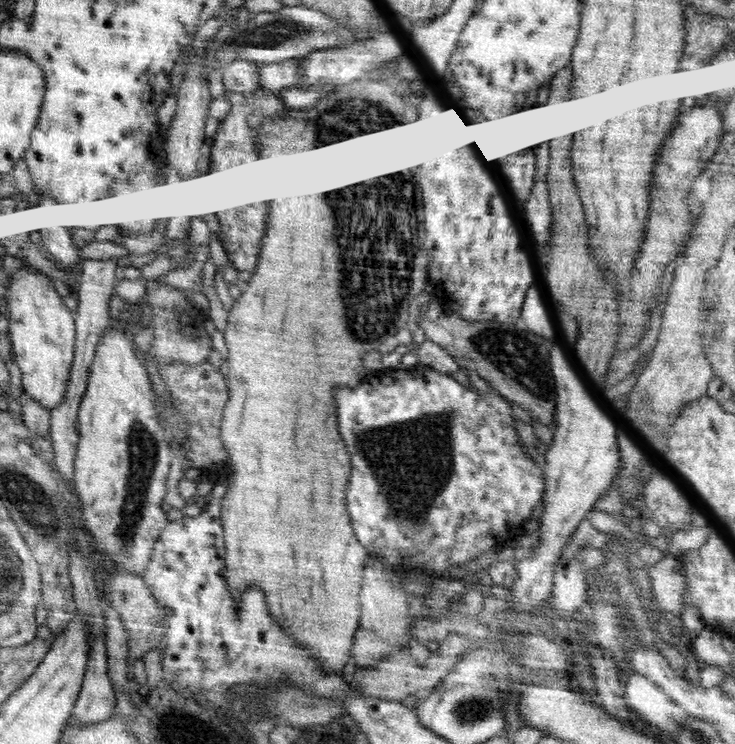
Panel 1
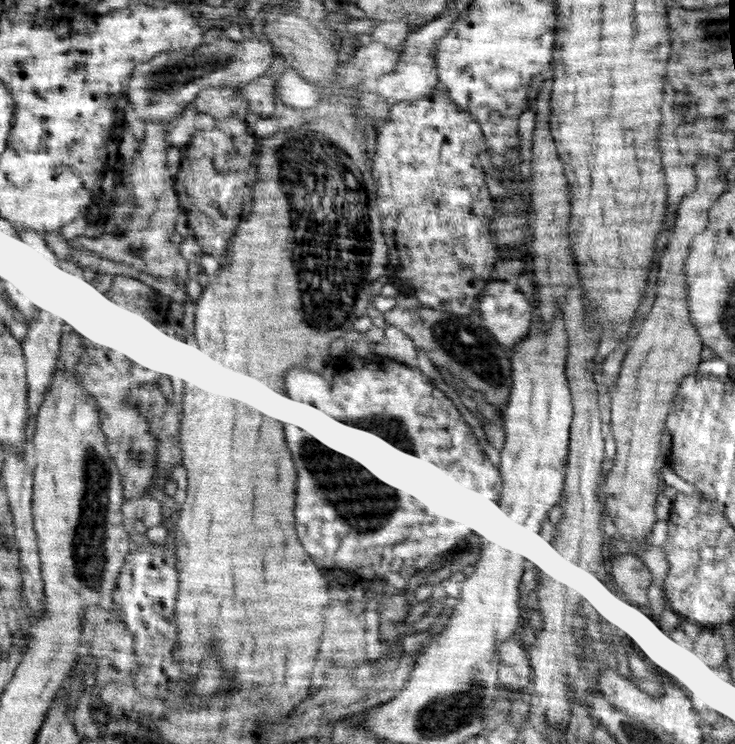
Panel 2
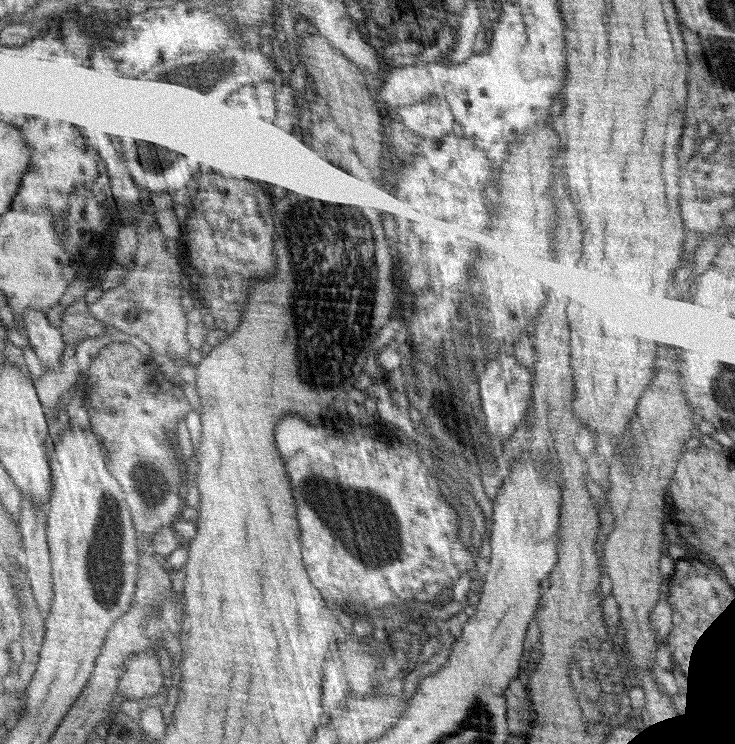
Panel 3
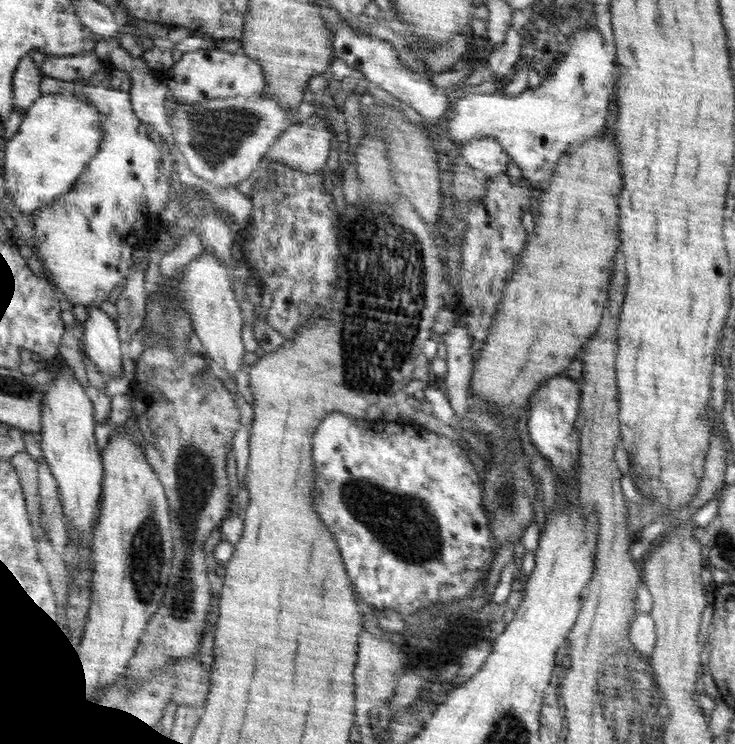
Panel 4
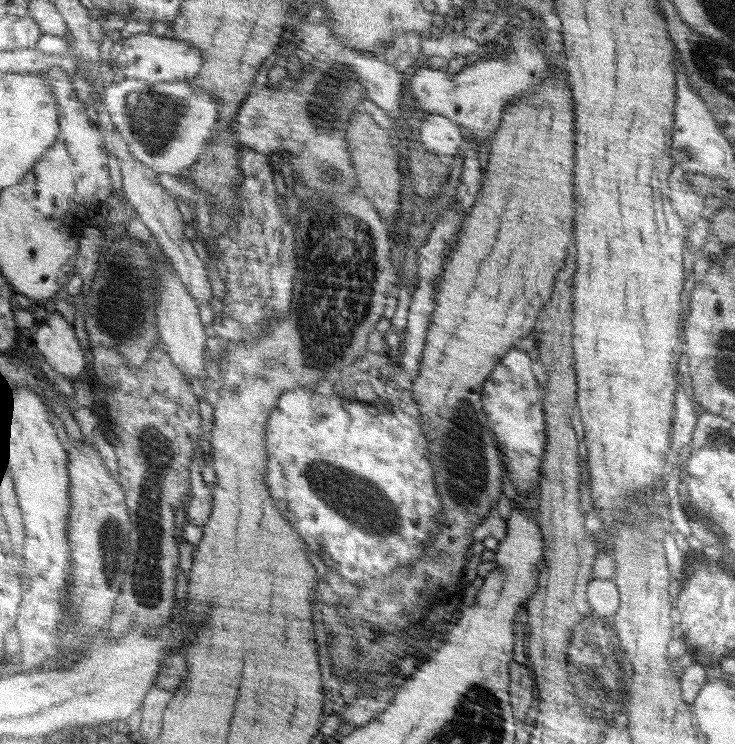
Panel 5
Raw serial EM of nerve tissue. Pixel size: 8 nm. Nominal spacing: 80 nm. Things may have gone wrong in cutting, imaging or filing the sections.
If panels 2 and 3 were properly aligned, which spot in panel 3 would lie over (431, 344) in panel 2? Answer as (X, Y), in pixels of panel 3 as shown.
(427, 417)

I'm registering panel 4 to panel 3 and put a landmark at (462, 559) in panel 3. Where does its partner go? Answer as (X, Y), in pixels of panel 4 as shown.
(506, 561)

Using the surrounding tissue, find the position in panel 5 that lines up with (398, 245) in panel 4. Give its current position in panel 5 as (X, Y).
(348, 222)

